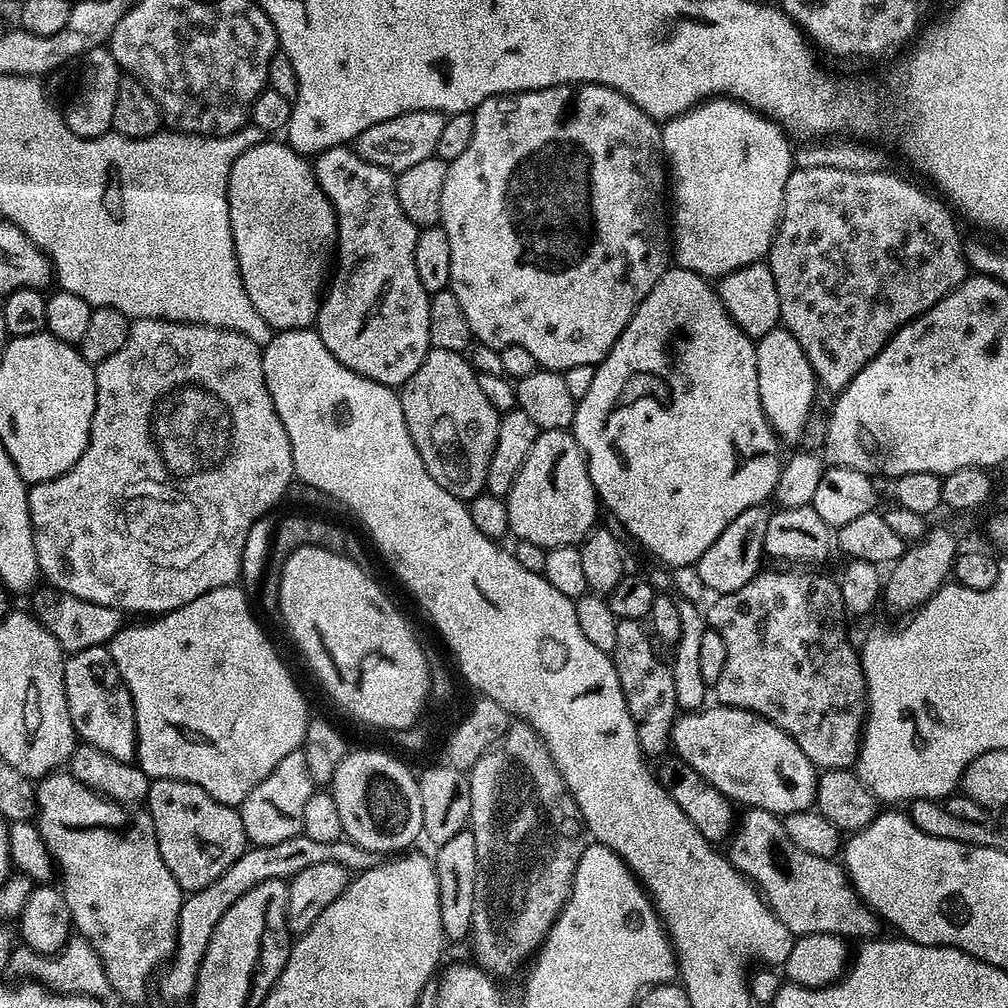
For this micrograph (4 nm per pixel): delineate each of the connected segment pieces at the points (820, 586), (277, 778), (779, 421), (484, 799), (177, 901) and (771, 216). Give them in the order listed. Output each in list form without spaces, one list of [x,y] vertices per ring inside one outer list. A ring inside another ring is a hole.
[[[760,570],[740,590],[717,595],[713,599],[713,604],[706,608],[707,627],[713,632],[722,634],[722,642],[726,642],[726,667],[722,669],[722,678],[718,678],[718,682],[714,685],[714,696],[717,696],[715,699],[721,705],[752,711],[773,723],[774,726],[780,727],[802,748],[802,753],[806,754],[806,757],[816,765],[817,769],[851,769],[855,765],[856,757],[860,754],[860,742],[868,711],[868,687],[864,677],[864,667],[860,665],[860,652],[848,641],[848,632],[844,629],[846,613],[839,583],[833,577],[831,580],[828,576],[819,576],[816,570],[796,571],[800,572],[766,572],[766,570]]]
[[[303,751],[291,752],[250,790],[248,797],[238,805],[238,811],[242,818],[242,826],[246,830],[246,838],[252,846],[274,846],[274,842],[286,842],[286,838],[294,838],[302,833],[302,813],[309,800],[310,794],[314,791],[314,785],[310,778],[310,770],[306,770],[306,758]]]
[[[783,326],[759,337],[755,346],[758,358],[758,398],[762,398],[762,410],[781,441],[785,445],[795,445],[802,438],[806,418],[810,418],[810,410],[816,402],[818,381],[814,370],[802,346],[798,346],[798,338],[794,338],[794,334],[790,334]]]
[[[523,722],[509,723],[503,736],[487,752],[480,755],[478,762],[467,773],[467,777],[470,782],[470,806],[472,807],[470,830],[474,834],[474,850],[478,854],[476,881],[474,882],[474,902],[472,903],[470,945],[472,944],[472,952],[476,955],[474,957],[475,963],[483,968],[485,972],[496,978],[512,976],[520,967],[523,969],[539,952],[541,944],[548,937],[548,932],[554,926],[557,918],[560,917],[560,912],[564,909],[564,904],[568,900],[574,882],[574,870],[578,866],[578,858],[583,854],[586,847],[586,840],[582,835],[580,811],[574,802],[574,798],[568,793],[568,787],[562,778],[562,774],[556,769],[554,758],[550,758],[550,750],[542,742],[540,735],[529,724]]]
[[[57,770],[36,784],[36,807],[41,837],[58,865],[59,875],[64,875],[62,891],[66,906],[70,906],[73,929],[90,942],[121,1001],[142,1003],[144,995],[150,992],[154,973],[163,969],[176,951],[178,914],[185,898],[174,874],[162,862],[152,816],[136,806],[115,804],[78,782],[67,770]]]
[[[709,98],[703,104],[691,108],[681,116],[674,116],[663,125],[660,142],[664,146],[666,168],[670,173],[670,232],[674,237],[674,260],[677,265],[705,278],[723,278],[729,272],[744,268],[747,264],[759,264],[767,257],[772,239],[776,236],[776,228],[780,224],[780,215],[784,209],[786,194],[786,178],[790,178],[794,167],[794,148],[788,145],[789,137],[775,120],[762,112],[748,107],[741,100],[731,98]]]

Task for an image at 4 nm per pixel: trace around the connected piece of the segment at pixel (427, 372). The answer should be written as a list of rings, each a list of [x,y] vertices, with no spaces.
[[[432,348],[422,366],[418,366],[418,370],[414,370],[414,374],[410,374],[408,381],[399,389],[398,395],[408,433],[426,470],[430,470],[430,478],[434,478],[442,490],[465,502],[485,491],[486,470],[490,470],[490,458],[498,442],[501,413],[490,406],[486,394],[482,394],[482,386],[478,386],[478,373],[471,363],[461,353]]]

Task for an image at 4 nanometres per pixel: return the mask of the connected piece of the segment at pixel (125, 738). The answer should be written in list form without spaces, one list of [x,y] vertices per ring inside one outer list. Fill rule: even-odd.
[[[107,647],[87,648],[73,652],[64,662],[66,702],[77,737],[92,748],[118,758],[118,762],[133,763],[136,759],[136,719],[128,687],[112,664]]]

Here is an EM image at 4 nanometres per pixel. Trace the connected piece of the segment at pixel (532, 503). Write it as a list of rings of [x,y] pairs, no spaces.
[[[568,430],[541,431],[534,446],[530,446],[530,454],[526,454],[526,462],[522,470],[518,470],[518,478],[514,478],[514,486],[510,486],[506,499],[509,533],[516,540],[534,542],[534,546],[542,546],[546,550],[571,544],[579,545],[589,532],[597,527],[596,511],[601,511],[602,508],[590,482],[584,451],[578,446],[576,437]]]

